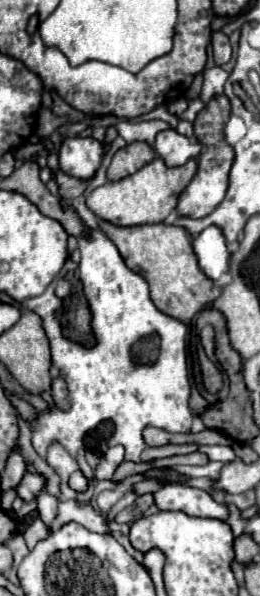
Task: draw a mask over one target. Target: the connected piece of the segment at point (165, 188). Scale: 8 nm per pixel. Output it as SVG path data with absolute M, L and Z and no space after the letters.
M153 159L137 173L119 179L119 181L107 181L105 185L93 189L87 197L87 207L101 219L133 227L133 225L145 225L145 223L161 223L167 219L167 215L177 207L179 193L189 185L197 171L197 161L191 159L181 167L167 167L161 159Z

